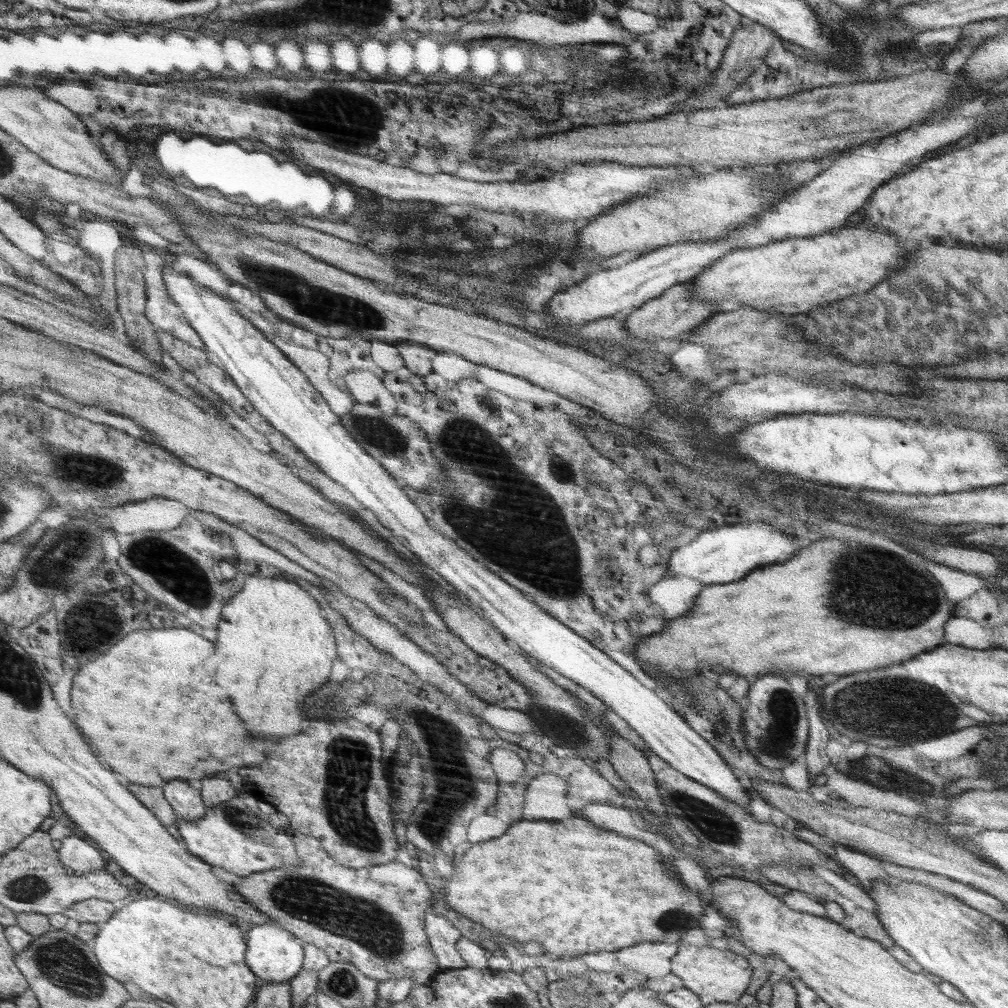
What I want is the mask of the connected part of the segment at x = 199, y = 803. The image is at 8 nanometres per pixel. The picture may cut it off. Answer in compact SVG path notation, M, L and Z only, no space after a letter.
M174 779L165 787L165 795L182 819L197 821L206 817L208 806L203 798L203 791L190 786L189 780Z

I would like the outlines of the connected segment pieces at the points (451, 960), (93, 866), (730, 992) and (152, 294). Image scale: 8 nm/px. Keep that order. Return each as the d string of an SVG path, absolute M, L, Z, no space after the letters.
M428 912L427 934L431 940L431 948L435 950L440 968L453 969L467 966L460 953L456 951L456 942L461 938L460 928L448 921L445 915Z
M75 833L62 841L60 854L69 872L76 876L98 872L108 864L108 856L100 846Z
M680 945L670 962L671 972L682 979L684 987L700 996L708 994L716 1002L737 1003L752 980L752 966L742 955L711 947Z
M149 279L147 292L149 301L146 315L150 318L150 322L170 332L170 334L174 334L176 338L180 338L180 340L204 350L204 352L211 353L206 341L193 325L172 314L172 310L170 310L171 294L166 287L163 287L159 281Z

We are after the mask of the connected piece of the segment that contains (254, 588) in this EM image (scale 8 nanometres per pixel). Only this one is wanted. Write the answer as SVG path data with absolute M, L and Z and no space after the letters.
M282 573L278 574L278 576L270 577L269 579L266 577L248 575L244 577L242 590L239 590L224 606L219 629L222 630L220 640L218 640L218 644L220 644L220 656L218 656L218 658L220 658L220 660L208 660L208 670L210 670L210 674L212 674L212 678L214 678L216 684L222 686L222 688L226 688L230 693L230 699L236 704L240 718L246 720L246 729L248 732L252 732L252 734L258 736L258 738L272 736L272 734L298 734L298 732L300 732L300 722L304 720L304 716L302 716L302 712L300 712L300 708L298 708L298 704L302 703L300 700L304 700L314 688L318 689L320 685L328 680L330 670L332 670L332 664L334 664L334 660L338 658L338 656L336 656L334 629L330 627L330 623L328 623L326 618L320 613L320 603L318 603L308 591L300 587L295 580L292 581L292 579L288 579L288 577L283 576Z

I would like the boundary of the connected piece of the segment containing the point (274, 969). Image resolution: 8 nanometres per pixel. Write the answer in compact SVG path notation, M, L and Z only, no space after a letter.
M272 919L262 925L254 925L248 931L248 952L246 953L248 967L252 968L256 976L260 977L260 984L290 981L303 968L306 959L303 944L303 941L294 933L284 929L282 925Z

